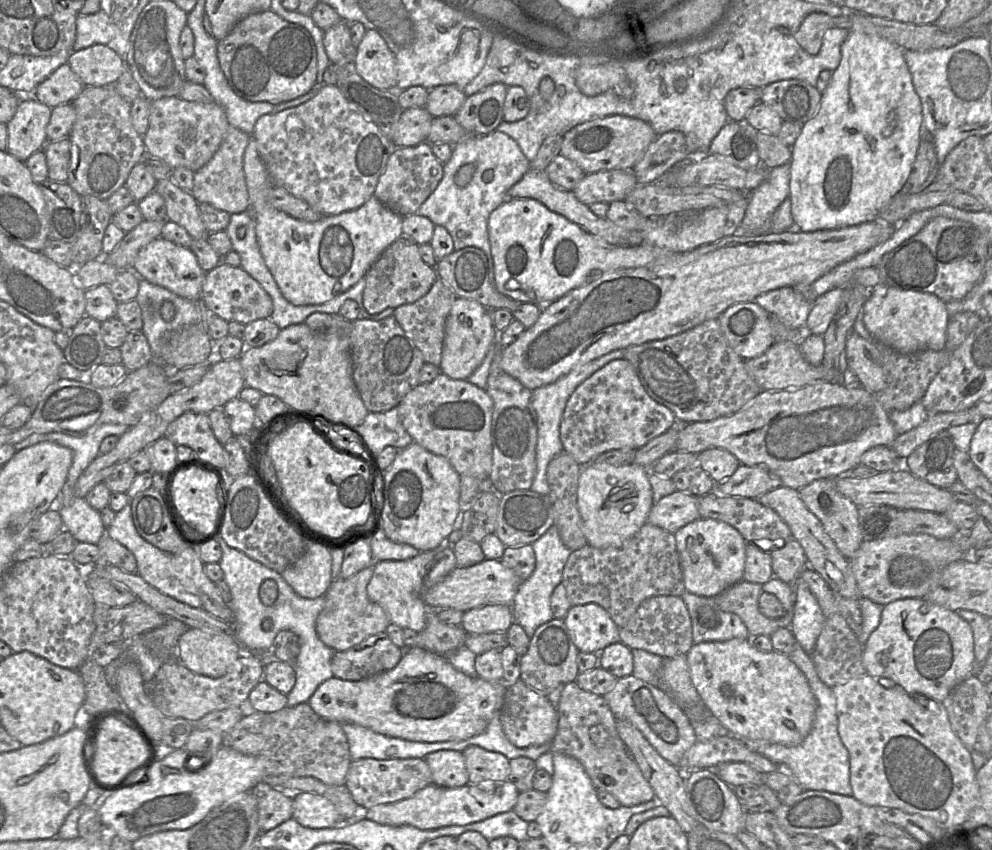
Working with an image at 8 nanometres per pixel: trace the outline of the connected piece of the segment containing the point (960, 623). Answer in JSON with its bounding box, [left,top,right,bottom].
[862,599,976,702]

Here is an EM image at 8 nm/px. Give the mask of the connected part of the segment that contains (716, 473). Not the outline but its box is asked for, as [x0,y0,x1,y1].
[698,448,740,483]

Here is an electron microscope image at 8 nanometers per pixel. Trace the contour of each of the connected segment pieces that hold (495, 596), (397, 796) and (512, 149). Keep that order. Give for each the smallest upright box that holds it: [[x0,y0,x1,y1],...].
[[423,559,524,612],[346,758,432,810],[416,129,530,285]]

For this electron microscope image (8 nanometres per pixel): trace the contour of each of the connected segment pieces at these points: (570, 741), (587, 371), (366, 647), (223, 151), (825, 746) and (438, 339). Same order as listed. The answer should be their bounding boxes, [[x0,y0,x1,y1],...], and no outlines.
[[551,681,656,806],[530,349,624,495],[331,632,402,681],[192,126,251,214],[744,641,852,796],[393,278,457,366]]

